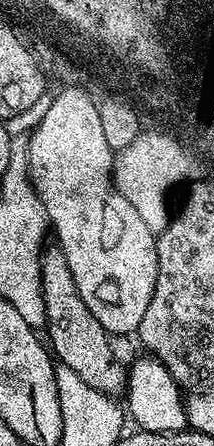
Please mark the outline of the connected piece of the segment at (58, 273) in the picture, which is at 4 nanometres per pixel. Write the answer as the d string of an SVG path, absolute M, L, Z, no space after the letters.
M55 243L46 244L41 255L41 294L45 308L44 328L49 329L47 345L52 356L60 364L71 367L71 371L75 371L75 375L79 375L83 383L95 387L95 391L103 391L112 398L116 398L117 393L124 394L127 389L126 366L121 365L115 359L109 346L110 334L106 333L99 319L95 319L95 315L87 311L87 303L83 303L83 295L79 295L79 287L75 287L75 275L71 275L71 267L67 267L67 255L63 255L63 251Z

